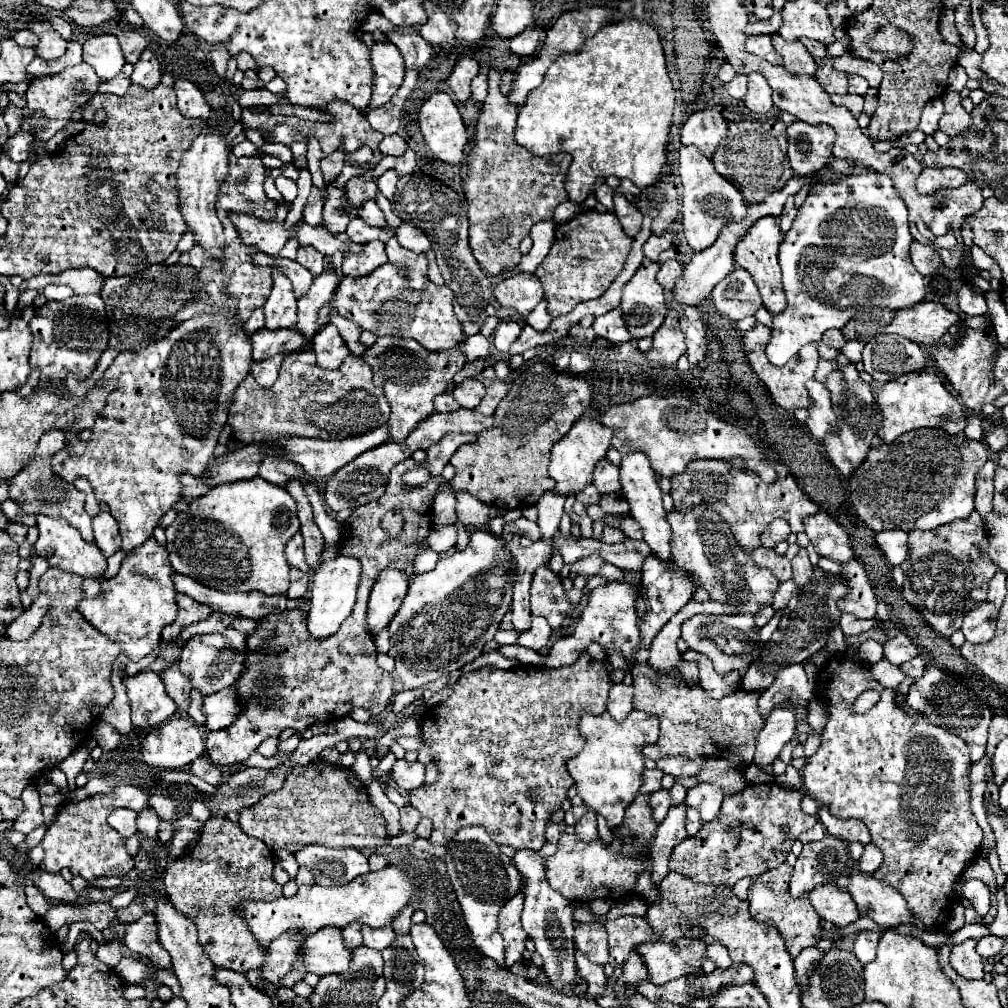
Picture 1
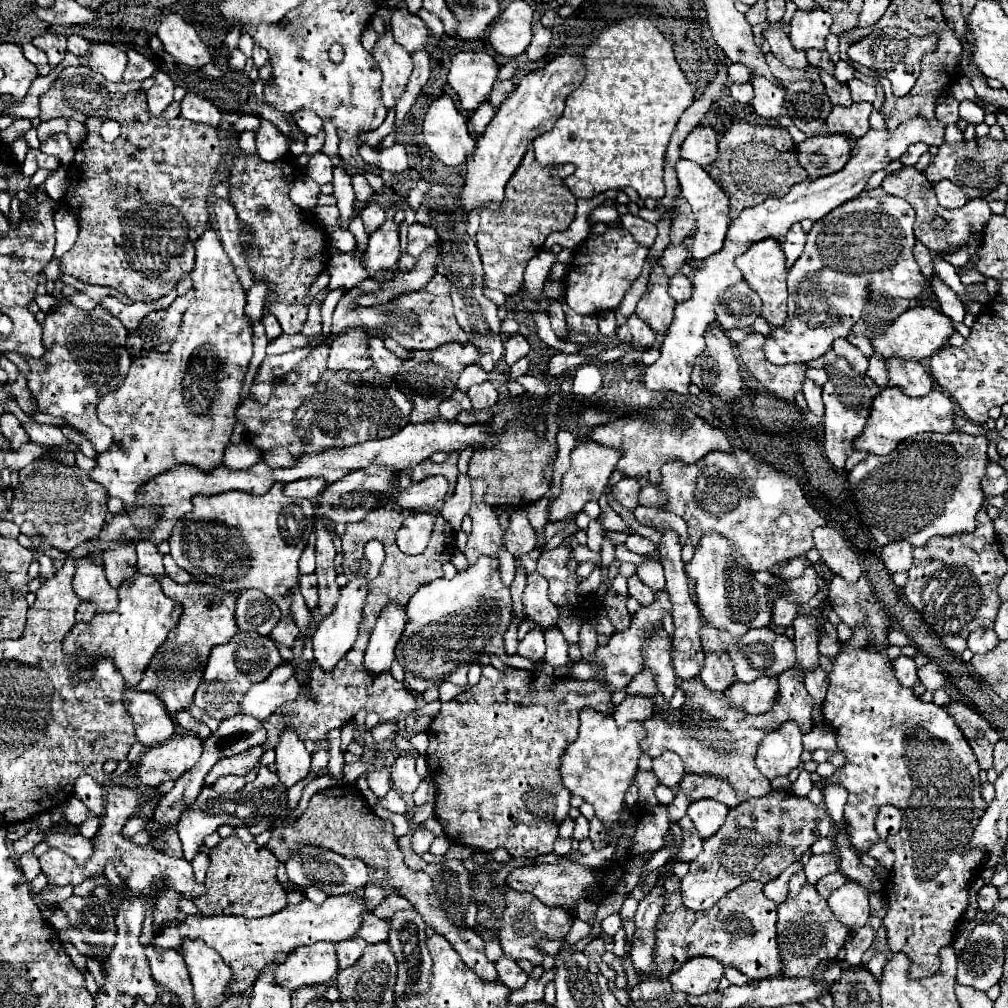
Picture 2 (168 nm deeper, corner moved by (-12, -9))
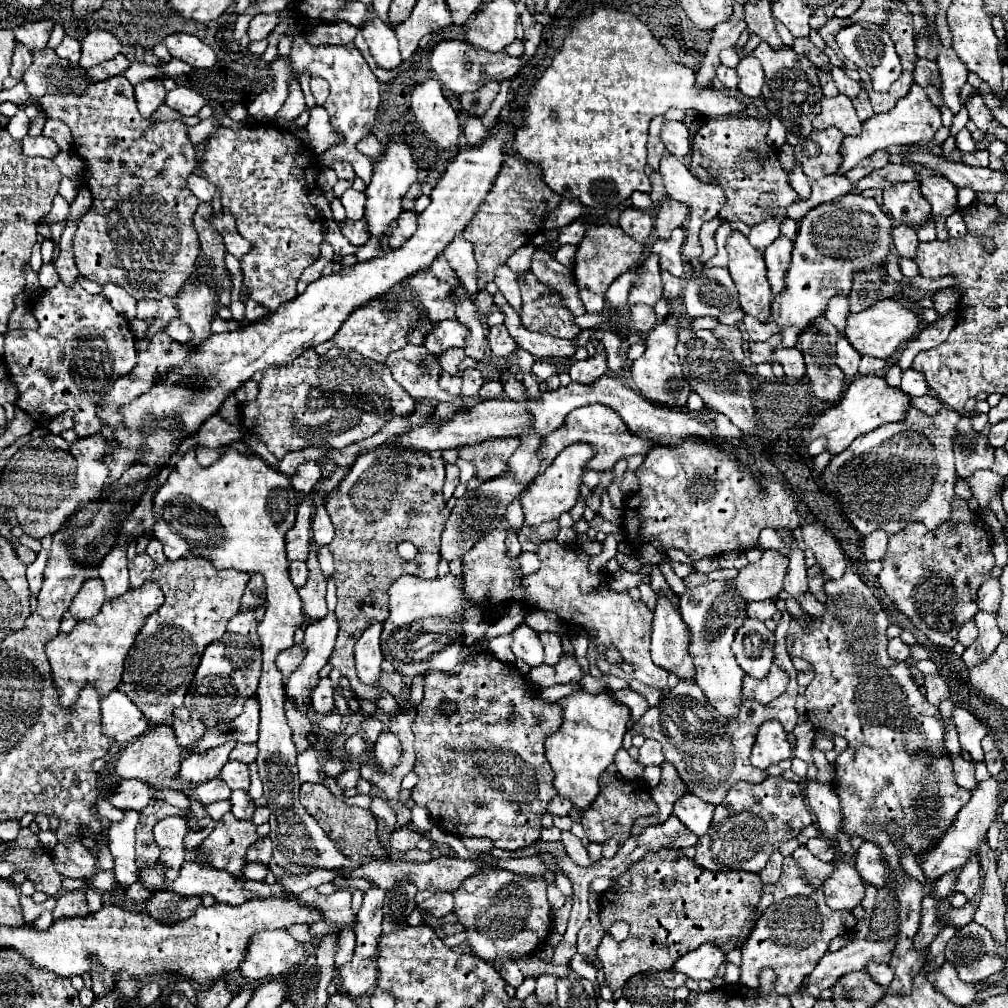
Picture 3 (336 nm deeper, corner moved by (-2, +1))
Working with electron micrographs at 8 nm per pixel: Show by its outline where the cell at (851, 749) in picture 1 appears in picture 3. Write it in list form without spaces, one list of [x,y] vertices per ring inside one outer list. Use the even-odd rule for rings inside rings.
[[[846,568],[840,580],[828,580],[824,584],[824,592],[828,596],[824,604],[824,614],[820,618],[810,618],[810,626],[804,628],[804,622],[792,618],[786,634],[786,648],[790,656],[798,656],[808,660],[814,666],[814,678],[806,686],[804,698],[806,702],[806,716],[808,720],[822,730],[830,730],[832,734],[844,736],[848,740],[848,748],[836,758],[836,776],[834,776],[834,790],[840,798],[842,814],[844,814],[844,832],[846,836],[860,836],[878,844],[884,850],[888,868],[894,872],[894,894],[900,902],[900,930],[898,930],[898,944],[890,958],[890,968],[894,970],[894,980],[888,986],[890,994],[910,994],[912,980],[922,970],[926,962],[926,950],[912,950],[914,934],[918,932],[920,922],[920,902],[926,894],[932,892],[934,880],[928,880],[922,886],[918,880],[910,878],[898,862],[898,848],[894,846],[890,834],[886,832],[886,822],[894,820],[904,830],[904,842],[912,848],[914,854],[922,854],[932,848],[932,844],[950,828],[958,810],[970,800],[970,792],[960,788],[952,776],[952,762],[944,746],[944,722],[936,706],[930,706],[926,698],[920,694],[910,668],[906,662],[898,662],[886,654],[888,636],[886,628],[890,620],[878,600],[874,598],[872,590]]]

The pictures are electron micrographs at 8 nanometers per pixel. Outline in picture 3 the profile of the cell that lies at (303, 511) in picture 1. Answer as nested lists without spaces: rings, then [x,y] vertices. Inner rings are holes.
[[[310,550],[310,556],[308,556],[308,570],[310,570],[310,576],[306,580],[306,584],[302,588],[298,588],[298,594],[300,594],[300,600],[302,600],[302,610],[306,614],[306,618],[310,620],[320,620],[326,616],[326,578],[320,570],[320,564],[318,564],[318,558],[316,558],[316,552]]]

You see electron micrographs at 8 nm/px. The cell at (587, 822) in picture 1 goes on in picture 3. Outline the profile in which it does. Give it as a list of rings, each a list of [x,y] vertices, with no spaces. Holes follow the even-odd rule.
[[[604,772],[600,776],[600,782],[602,782],[602,788],[600,788],[598,798],[592,802],[590,808],[580,812],[586,838],[590,842],[598,842],[598,844],[602,844],[608,838],[614,838],[614,840],[618,840],[618,844],[624,844],[630,838],[630,830],[632,830],[634,822],[638,818],[656,814],[658,808],[656,808],[656,804],[652,800],[650,788],[648,788],[648,784],[644,780],[626,780],[626,778],[618,776],[618,774]]]

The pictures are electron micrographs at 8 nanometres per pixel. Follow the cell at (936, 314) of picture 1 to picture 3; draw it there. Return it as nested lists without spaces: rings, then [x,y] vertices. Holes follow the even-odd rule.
[[[882,300],[882,302],[876,302],[874,306],[858,312],[858,314],[850,312],[844,336],[854,346],[854,350],[858,350],[862,356],[868,354],[868,356],[874,356],[874,358],[888,358],[888,356],[894,354],[896,348],[904,346],[904,342],[918,336],[920,328],[922,328],[920,318],[912,310],[904,308],[902,302]]]

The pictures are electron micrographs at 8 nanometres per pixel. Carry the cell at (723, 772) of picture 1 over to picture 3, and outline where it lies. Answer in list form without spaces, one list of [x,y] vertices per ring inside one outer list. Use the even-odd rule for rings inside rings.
[[[664,762],[662,764],[662,778],[660,778],[660,784],[652,790],[652,798],[658,806],[658,814],[650,816],[650,818],[640,818],[634,828],[632,828],[632,836],[634,834],[640,834],[644,828],[652,826],[652,824],[660,824],[664,822],[670,814],[672,814],[672,806],[674,802],[684,796],[688,790],[684,786],[684,782],[680,780],[676,768],[670,764],[670,762]]]

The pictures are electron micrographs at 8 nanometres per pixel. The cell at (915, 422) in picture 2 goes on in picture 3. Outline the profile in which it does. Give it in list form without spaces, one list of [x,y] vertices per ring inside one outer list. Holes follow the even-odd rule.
[[[858,376],[846,388],[846,392],[842,394],[842,398],[836,406],[830,406],[816,416],[816,420],[810,428],[810,440],[816,440],[822,436],[822,438],[826,438],[826,450],[830,454],[838,454],[838,452],[846,450],[858,436],[872,432],[884,424],[902,420],[902,414],[906,412],[908,404],[910,404],[910,398],[900,388],[888,386],[884,378]]]

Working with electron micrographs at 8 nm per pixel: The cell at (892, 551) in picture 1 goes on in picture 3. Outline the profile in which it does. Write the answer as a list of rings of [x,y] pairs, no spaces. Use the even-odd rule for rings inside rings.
[[[874,530],[870,536],[864,538],[862,552],[866,560],[880,560],[882,554],[886,554],[886,546],[888,546],[888,534],[884,530]]]

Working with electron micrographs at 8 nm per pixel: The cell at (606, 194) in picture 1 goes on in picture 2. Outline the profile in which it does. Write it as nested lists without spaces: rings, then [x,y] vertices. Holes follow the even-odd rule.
[[[606,200],[600,208],[596,208],[596,210],[590,214],[590,218],[592,218],[594,222],[606,222],[606,224],[616,222],[616,220],[620,218],[620,214],[618,214],[618,210],[616,210],[616,202]]]

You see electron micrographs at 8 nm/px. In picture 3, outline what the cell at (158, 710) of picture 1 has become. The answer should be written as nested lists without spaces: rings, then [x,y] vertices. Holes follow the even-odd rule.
[[[112,690],[100,704],[102,710],[102,734],[112,738],[116,744],[126,744],[132,738],[142,736],[150,724],[142,718],[142,712],[120,692]]]

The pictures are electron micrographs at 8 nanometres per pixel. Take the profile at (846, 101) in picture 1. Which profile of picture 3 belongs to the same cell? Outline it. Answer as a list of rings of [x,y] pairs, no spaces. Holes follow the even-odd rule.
[[[838,94],[836,98],[824,98],[822,100],[822,112],[818,118],[814,118],[812,128],[814,130],[826,130],[830,126],[840,128],[846,136],[858,136],[862,130],[862,124],[854,112],[852,100]]]

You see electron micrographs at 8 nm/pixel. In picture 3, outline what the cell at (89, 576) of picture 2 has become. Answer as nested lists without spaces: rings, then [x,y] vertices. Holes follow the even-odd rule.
[[[100,580],[84,582],[80,592],[78,592],[78,598],[74,598],[74,602],[70,606],[70,614],[78,622],[90,620],[100,612],[104,602],[106,602],[106,596],[104,596],[104,590],[102,590],[102,582]]]

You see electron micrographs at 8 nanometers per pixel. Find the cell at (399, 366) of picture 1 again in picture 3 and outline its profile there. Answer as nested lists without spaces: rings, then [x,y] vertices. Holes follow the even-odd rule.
[[[444,320],[426,336],[424,348],[428,348],[432,354],[442,354],[442,350],[448,350],[452,346],[464,348],[466,336],[468,328],[462,326],[458,320]]]

